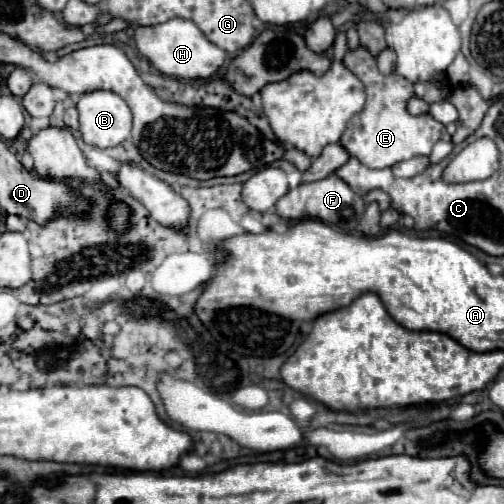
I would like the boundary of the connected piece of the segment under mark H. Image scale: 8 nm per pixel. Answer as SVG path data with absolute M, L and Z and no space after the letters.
M172 18L164 24L156 26L140 26L134 30L134 40L142 56L150 60L150 64L172 78L184 80L210 80L226 60L226 52L216 44L208 42L198 26L184 18Z

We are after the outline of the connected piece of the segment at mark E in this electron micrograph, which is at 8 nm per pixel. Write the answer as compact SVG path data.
M366 46L348 50L344 56L344 66L352 70L366 86L366 108L364 114L358 114L348 122L346 132L340 138L340 144L358 158L368 168L390 168L398 162L410 160L414 156L430 156L432 146L438 140L450 140L444 124L436 122L430 114L412 116L406 110L408 100L414 96L414 84L398 74L382 74L376 68L376 58Z

